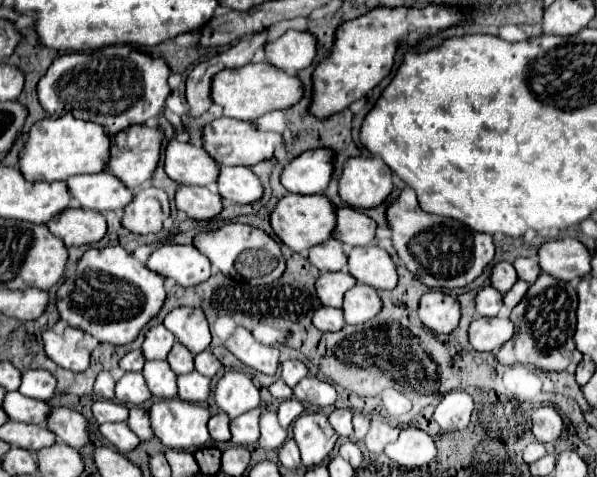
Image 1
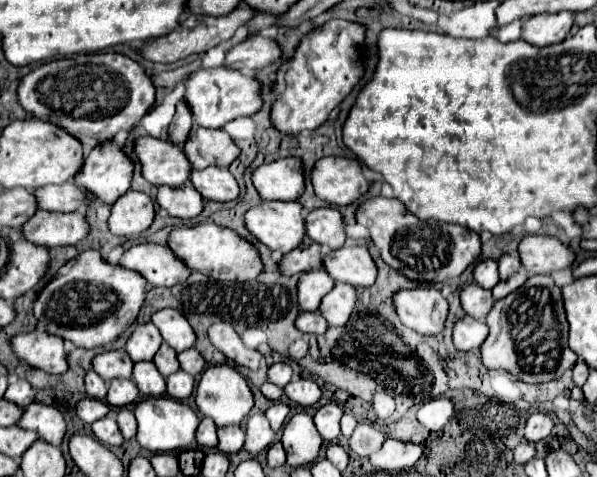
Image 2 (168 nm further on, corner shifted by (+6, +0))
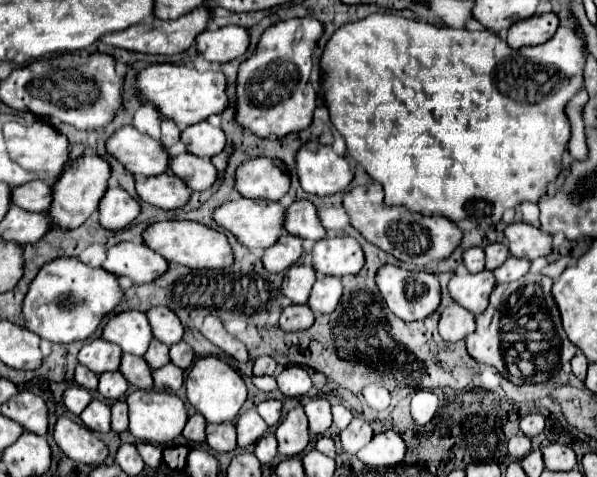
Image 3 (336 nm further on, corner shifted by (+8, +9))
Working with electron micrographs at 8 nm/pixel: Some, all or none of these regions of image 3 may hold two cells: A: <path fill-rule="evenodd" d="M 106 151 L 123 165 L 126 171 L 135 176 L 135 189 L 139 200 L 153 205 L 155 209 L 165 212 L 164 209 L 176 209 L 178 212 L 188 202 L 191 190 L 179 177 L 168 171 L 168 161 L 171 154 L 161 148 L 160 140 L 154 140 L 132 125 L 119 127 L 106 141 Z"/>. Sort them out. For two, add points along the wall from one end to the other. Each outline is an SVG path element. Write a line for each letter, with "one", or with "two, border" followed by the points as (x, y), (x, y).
A: two, border (167, 171), (151, 176), (136, 179)

